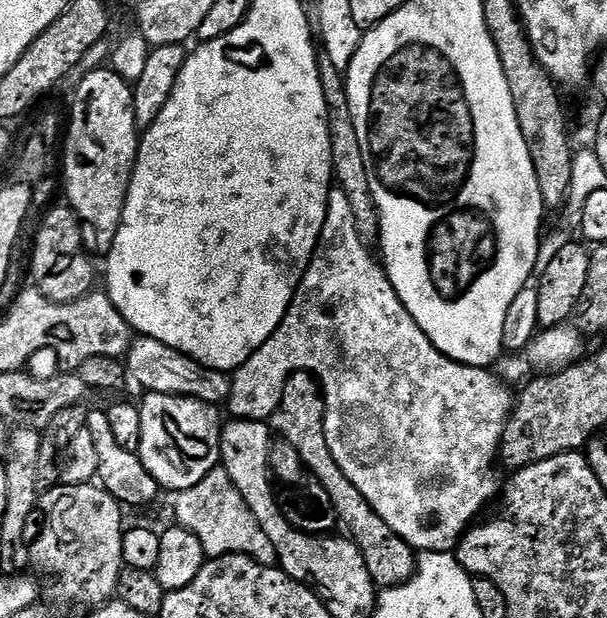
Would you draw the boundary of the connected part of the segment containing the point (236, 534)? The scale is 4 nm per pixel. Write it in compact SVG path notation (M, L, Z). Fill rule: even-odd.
M222 466L210 470L198 486L190 486L190 490L175 493L176 520L181 528L190 530L202 542L205 557L235 556L237 554L248 556L260 564L275 565L277 563L274 546L262 534L262 526L254 518L250 506L238 494L230 474Z

